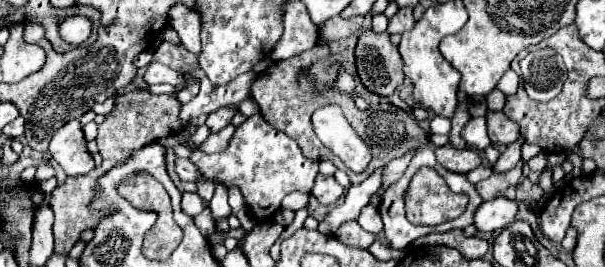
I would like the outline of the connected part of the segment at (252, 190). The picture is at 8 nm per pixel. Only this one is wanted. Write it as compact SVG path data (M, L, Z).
M261 114L247 118L235 130L233 138L229 140L229 146L223 152L215 152L215 154L203 152L197 144L189 142L189 138L193 134L195 134L195 124L187 124L181 132L175 134L175 138L181 144L185 144L185 148L191 152L189 160L199 168L199 172L207 180L221 182L227 188L237 186L245 198L245 204L251 208L251 212L257 220L271 218L281 208L281 200L289 192L299 190L299 192L309 194L313 180L319 172L317 160L307 158L295 140L291 140L287 134L269 126Z

